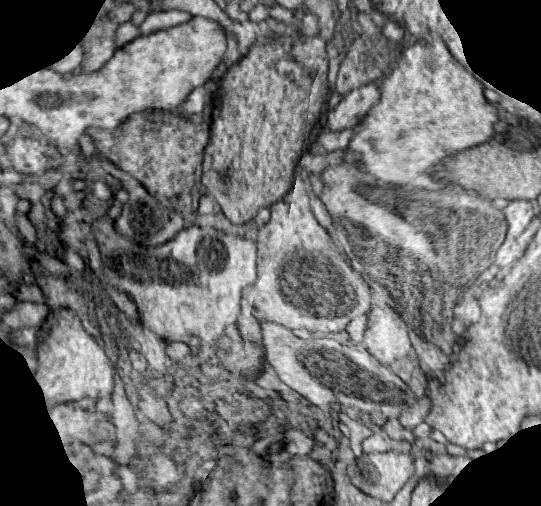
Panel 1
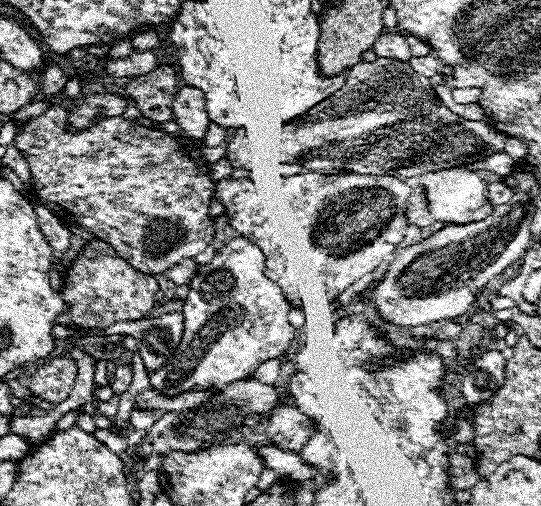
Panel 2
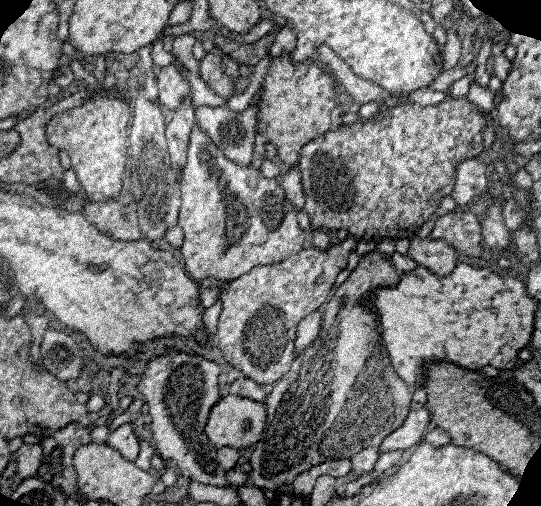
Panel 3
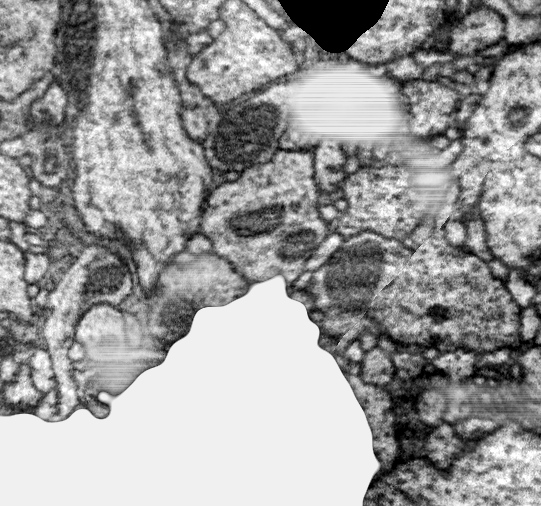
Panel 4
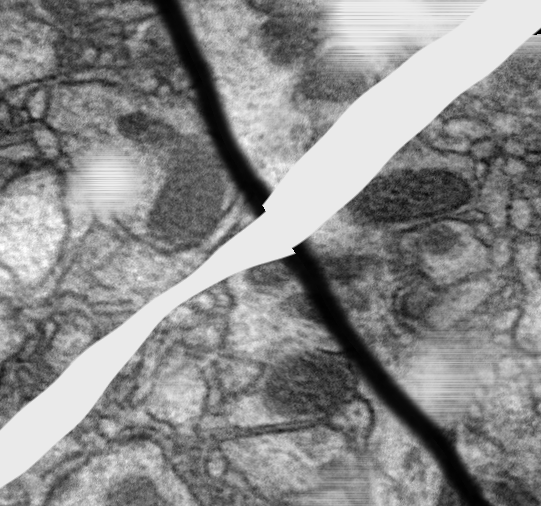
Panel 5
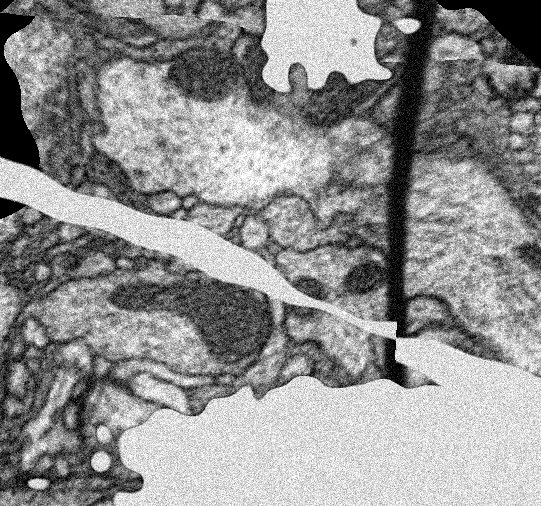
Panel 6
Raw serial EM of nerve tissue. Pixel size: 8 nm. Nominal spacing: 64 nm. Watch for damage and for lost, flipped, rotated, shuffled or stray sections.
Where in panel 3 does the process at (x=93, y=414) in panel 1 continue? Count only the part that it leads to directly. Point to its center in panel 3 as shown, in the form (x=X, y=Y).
(x=34, y=162)

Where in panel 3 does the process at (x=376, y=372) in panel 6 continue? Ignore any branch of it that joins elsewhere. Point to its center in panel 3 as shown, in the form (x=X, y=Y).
(x=176, y=135)

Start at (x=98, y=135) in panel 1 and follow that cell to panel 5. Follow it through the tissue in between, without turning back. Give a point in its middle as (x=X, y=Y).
(x=146, y=279)

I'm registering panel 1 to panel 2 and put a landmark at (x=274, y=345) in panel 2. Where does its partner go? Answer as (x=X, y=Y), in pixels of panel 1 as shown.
(x=199, y=342)

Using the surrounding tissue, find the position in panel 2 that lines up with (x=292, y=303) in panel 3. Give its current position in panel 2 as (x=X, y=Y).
(x=317, y=207)

